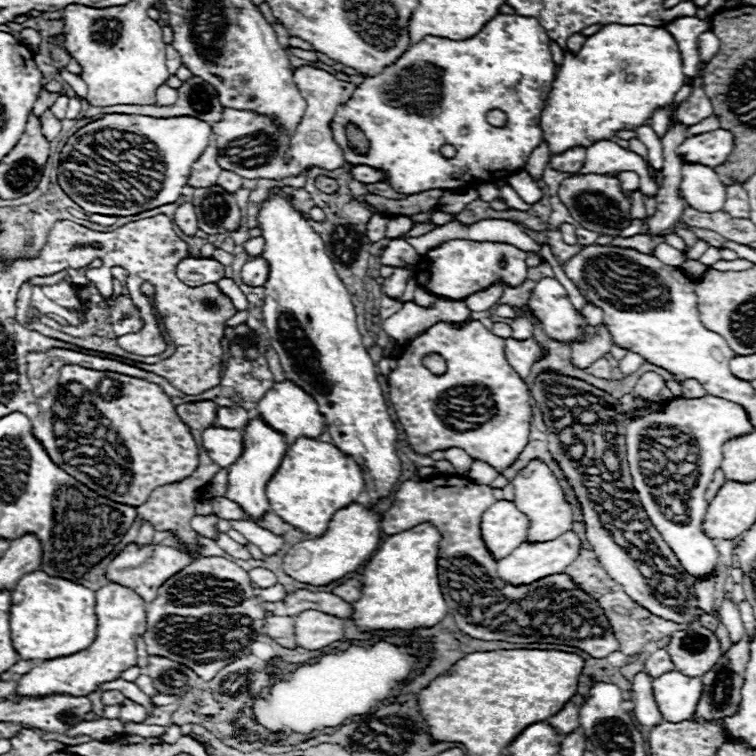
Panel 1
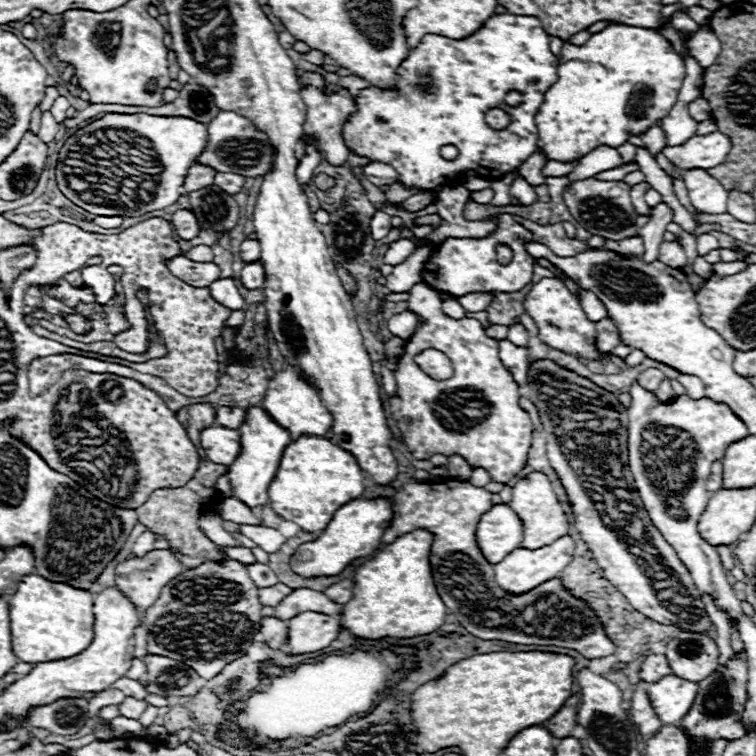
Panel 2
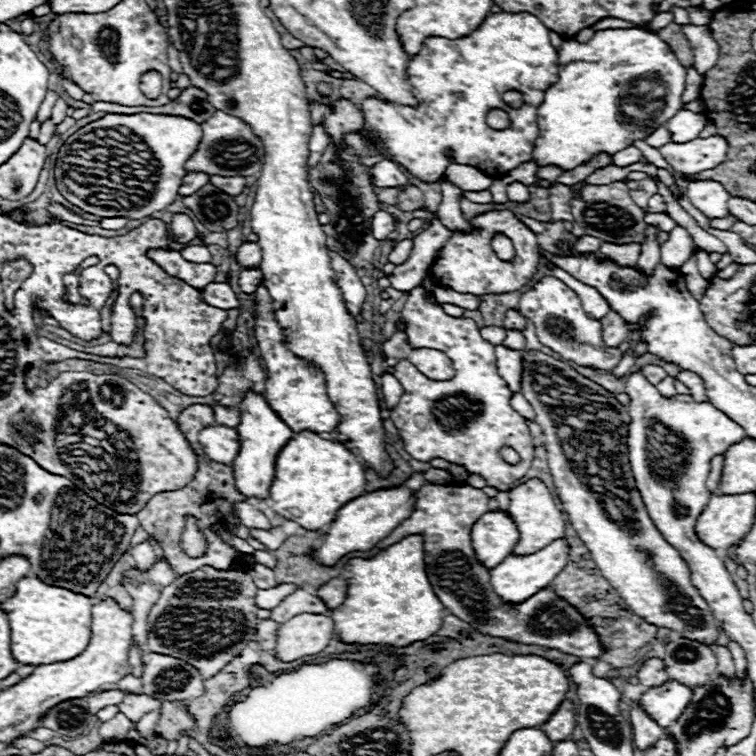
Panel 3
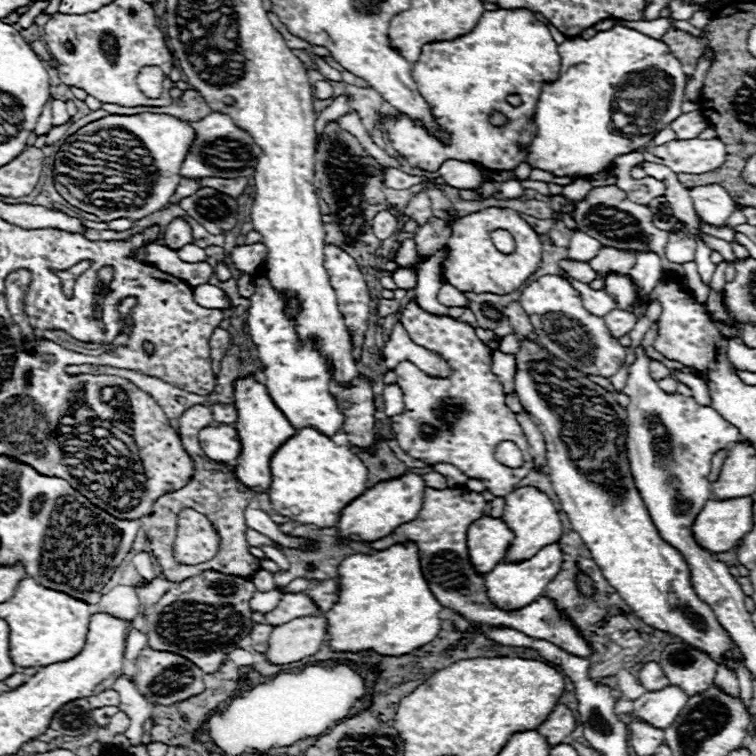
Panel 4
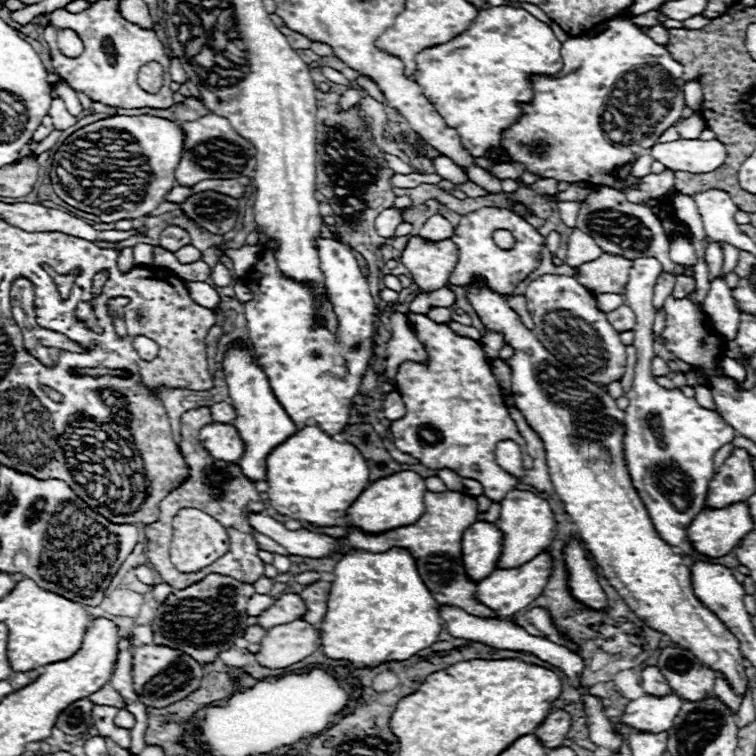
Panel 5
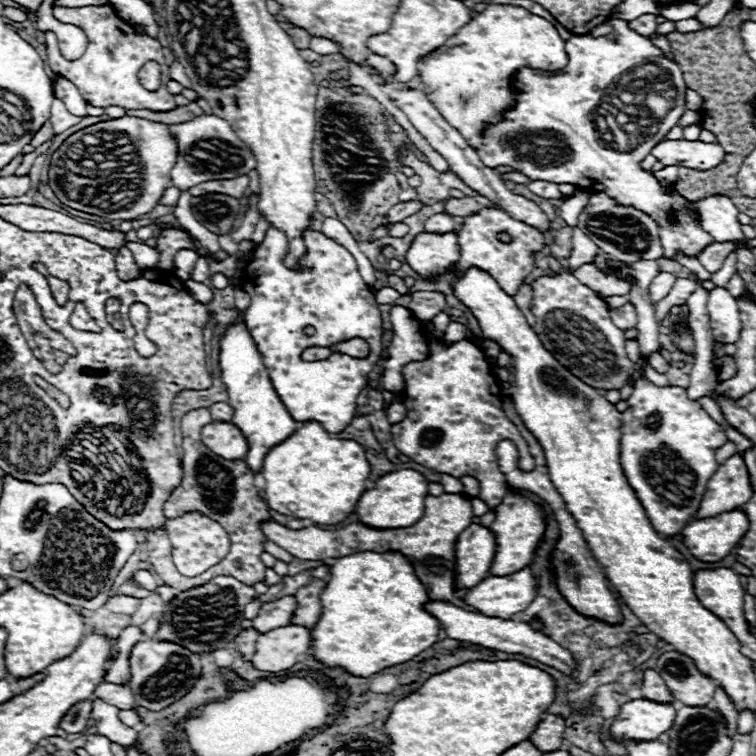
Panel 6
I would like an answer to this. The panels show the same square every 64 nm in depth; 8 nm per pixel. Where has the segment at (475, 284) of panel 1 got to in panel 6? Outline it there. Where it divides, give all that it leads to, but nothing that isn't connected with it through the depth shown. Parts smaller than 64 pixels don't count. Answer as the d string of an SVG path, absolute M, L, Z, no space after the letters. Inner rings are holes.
M482 208L474 216L466 216L464 224L460 228L460 260L457 270L461 274L470 266L476 266L484 272L488 272L492 278L496 278L502 288L508 294L516 294L524 278L534 270L534 254L544 248L544 234L540 234L536 228L508 218L506 212L498 208ZM498 232L510 234L510 242L500 242Z

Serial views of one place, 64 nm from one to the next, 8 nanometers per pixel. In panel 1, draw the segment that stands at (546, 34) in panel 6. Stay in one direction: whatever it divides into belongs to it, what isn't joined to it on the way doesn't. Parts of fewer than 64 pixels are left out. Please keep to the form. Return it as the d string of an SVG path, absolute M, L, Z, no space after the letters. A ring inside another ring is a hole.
M498 14L492 18L480 34L466 38L462 42L452 42L448 38L426 36L418 44L412 44L400 60L396 60L382 74L368 78L356 88L350 102L346 102L334 118L332 130L334 138L344 150L348 164L366 164L384 170L388 184L400 194L418 194L424 190L466 190L474 182L498 182L512 172L520 170L532 150L542 142L540 130L540 110L552 90L556 78L556 64L550 54L550 38L536 18L518 14ZM488 110L504 110L508 122L500 130L490 130L486 122ZM346 124L356 124L366 140L368 152L356 154L346 140ZM444 144L456 148L456 156L446 160L440 154Z

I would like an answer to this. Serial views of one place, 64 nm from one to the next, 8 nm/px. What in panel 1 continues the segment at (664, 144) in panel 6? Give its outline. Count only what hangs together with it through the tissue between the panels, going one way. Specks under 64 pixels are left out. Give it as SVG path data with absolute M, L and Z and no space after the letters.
M718 128L706 134L686 138L686 142L676 148L676 152L682 162L704 164L704 166L714 168L726 162L728 154L732 152L732 146L734 146L732 134Z

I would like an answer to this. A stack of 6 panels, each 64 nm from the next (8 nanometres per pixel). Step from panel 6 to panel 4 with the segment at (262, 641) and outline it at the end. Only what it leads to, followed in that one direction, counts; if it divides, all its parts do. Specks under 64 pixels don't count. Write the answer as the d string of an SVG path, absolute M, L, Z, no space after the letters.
M304 616L304 618L294 618L286 624L274 626L270 640L268 640L268 650L264 652L266 658L272 664L290 664L290 662L298 662L306 656L312 656L320 650L322 642L326 640L326 618L322 616Z

